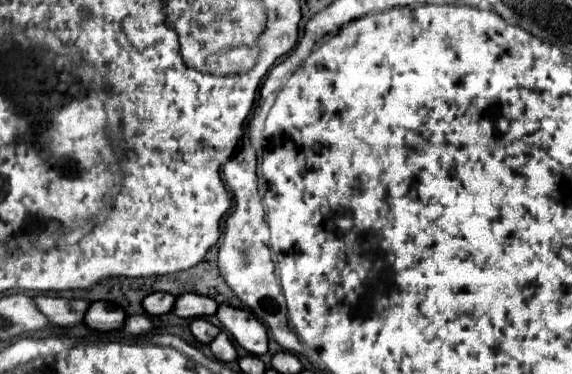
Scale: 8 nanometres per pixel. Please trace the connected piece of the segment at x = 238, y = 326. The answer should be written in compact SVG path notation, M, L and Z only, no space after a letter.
M220 305L216 317L224 325L226 331L234 337L234 341L244 347L252 355L264 355L268 351L266 327L246 309L236 309L230 305Z

